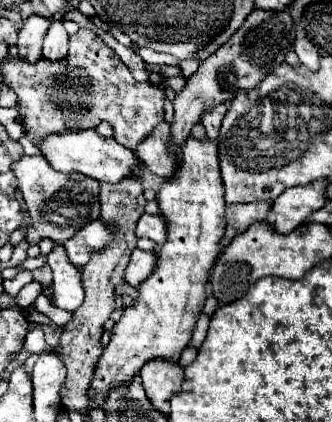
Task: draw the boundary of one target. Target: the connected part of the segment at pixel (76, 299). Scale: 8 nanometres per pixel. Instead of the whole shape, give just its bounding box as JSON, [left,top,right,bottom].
[46,244,84,310]

